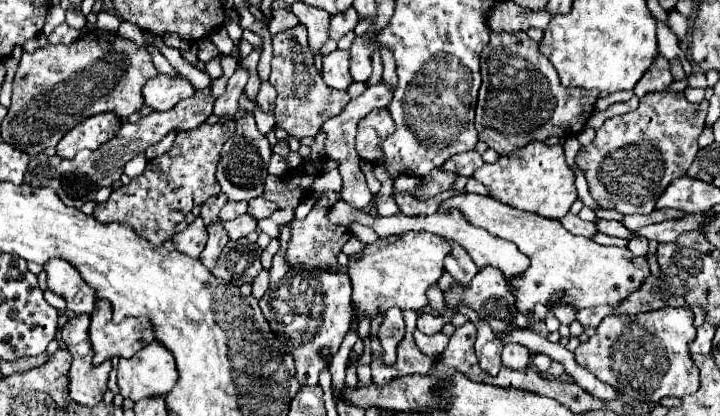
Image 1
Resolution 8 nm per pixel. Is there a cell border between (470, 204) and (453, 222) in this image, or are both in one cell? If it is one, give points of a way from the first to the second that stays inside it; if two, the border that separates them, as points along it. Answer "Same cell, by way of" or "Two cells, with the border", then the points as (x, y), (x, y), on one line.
Two cells, with the border (437, 212), (439, 214), (447, 214), (449, 210), (460, 210), (461, 214), (464, 214), (464, 217), (470, 223), (489, 231), (492, 235), (496, 235)

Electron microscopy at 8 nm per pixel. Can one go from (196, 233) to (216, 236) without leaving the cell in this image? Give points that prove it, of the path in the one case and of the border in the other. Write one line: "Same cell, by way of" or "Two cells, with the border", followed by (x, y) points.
Two cells, with the border (198, 258), (200, 256), (200, 253), (202, 253), (202, 251), (204, 250), (204, 247), (206, 246), (208, 240), (207, 228)

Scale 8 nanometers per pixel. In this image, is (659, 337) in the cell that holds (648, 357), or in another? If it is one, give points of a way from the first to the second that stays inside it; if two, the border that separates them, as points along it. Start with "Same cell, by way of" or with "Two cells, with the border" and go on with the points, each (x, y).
Same cell, by way of (652, 347)

